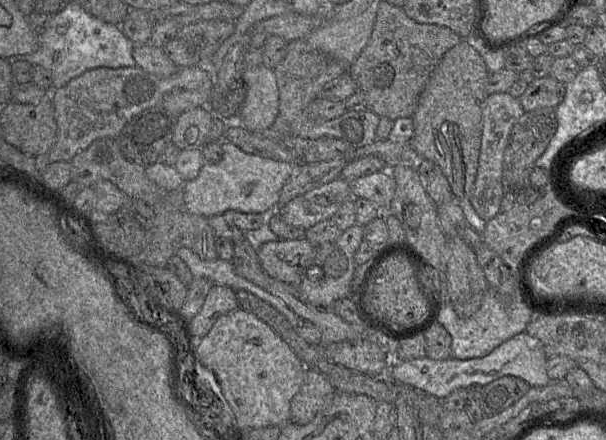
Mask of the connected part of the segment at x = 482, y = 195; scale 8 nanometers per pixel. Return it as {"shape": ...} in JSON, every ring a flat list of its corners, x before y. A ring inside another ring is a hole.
{"shape":[[508,92,488,95,484,103,482,109,483,128,478,168,470,196,470,202,473,208,484,221,493,218,499,210,503,197,502,167,504,150,513,125,524,112,519,99,511,96]]}

